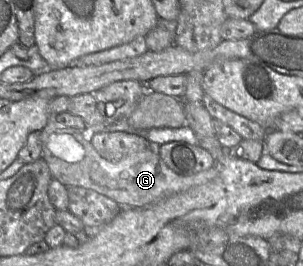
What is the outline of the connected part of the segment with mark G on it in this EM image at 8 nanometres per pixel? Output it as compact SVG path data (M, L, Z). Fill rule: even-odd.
M51 118L45 128L39 133L39 140L41 145L41 158L46 162L52 179L59 181L65 187L82 187L93 190L115 201L122 208L137 208L152 204L167 195L203 185L213 180L218 174L214 165L214 167L195 175L188 177L178 176L160 158L158 148L161 145L154 143L150 143L147 150L128 155L117 162L106 161L96 152L91 143L85 140L81 131L59 127Z

